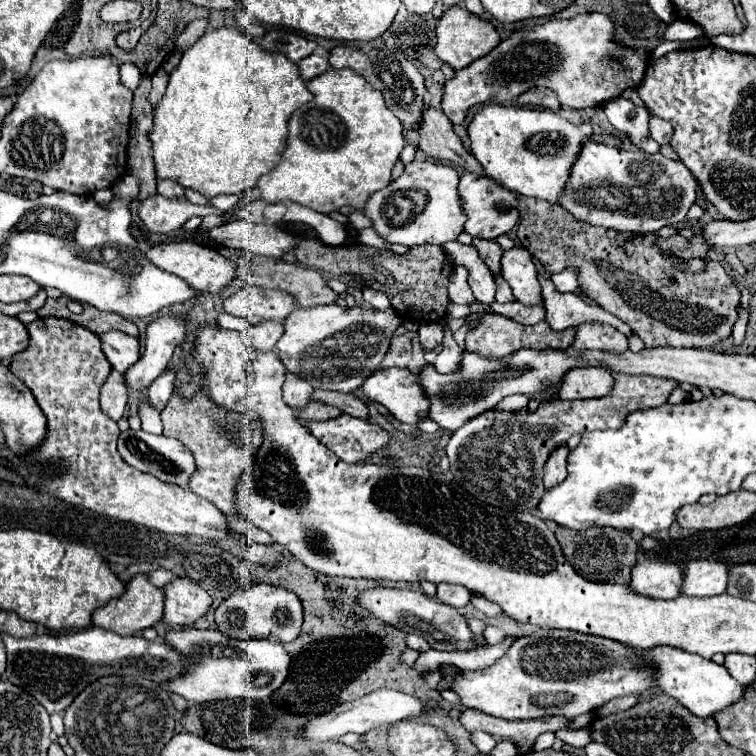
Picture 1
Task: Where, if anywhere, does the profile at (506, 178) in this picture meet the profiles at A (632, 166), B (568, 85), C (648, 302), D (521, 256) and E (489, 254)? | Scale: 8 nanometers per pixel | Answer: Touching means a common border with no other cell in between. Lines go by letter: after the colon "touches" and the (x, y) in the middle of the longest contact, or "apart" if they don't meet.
A: touches (570, 168)
B: touches (493, 102)
C: touches (540, 199)
D: apart
E: apart

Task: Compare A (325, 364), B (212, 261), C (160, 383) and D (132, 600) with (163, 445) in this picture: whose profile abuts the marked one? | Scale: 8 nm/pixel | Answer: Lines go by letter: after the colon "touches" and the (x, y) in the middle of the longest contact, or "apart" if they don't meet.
A: apart
B: apart
C: apart
D: apart

